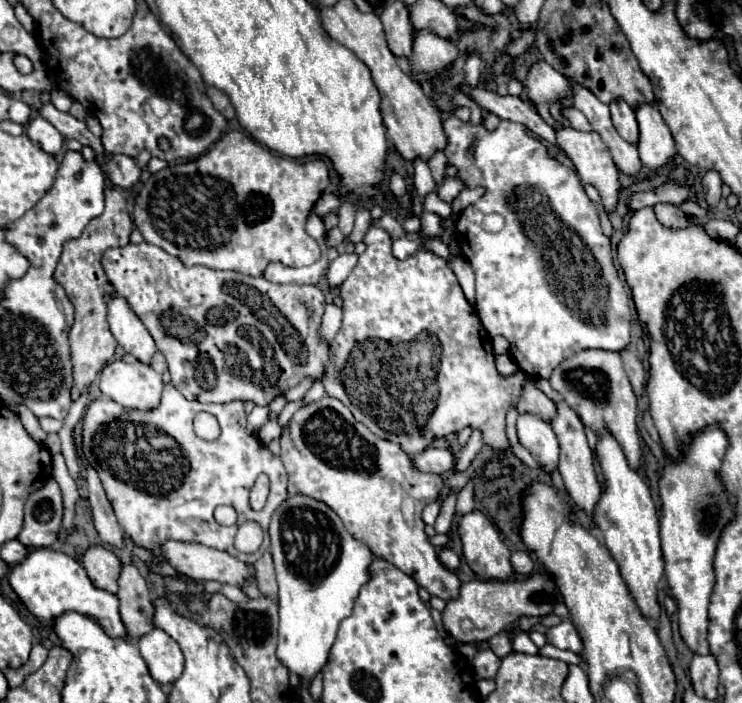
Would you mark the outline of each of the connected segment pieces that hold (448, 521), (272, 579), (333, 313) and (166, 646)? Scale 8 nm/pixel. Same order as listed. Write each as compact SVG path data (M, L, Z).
M450 493L444 503L442 503L442 511L434 523L434 529L436 533L448 533L450 531L450 525L452 525L452 519L454 519L454 507L456 507L456 495Z
M266 551L256 563L254 563L254 569L256 569L256 583L258 583L258 589L264 597L272 599L278 603L278 585L276 585L276 573L274 573L274 563L272 563L272 555Z
M334 303L326 305L326 313L322 319L322 327L320 327L320 337L330 343L340 329L340 321L342 321L342 309L336 307Z
M154 627L148 635L140 637L138 649L148 665L154 681L160 685L176 683L184 671L184 657L178 643L162 629Z

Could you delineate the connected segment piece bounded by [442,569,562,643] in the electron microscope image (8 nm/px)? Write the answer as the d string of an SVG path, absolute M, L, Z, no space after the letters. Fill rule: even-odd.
M544 569L538 573L532 573L530 577L522 581L470 581L464 583L460 589L458 599L448 601L446 609L442 613L442 621L446 631L460 643L472 643L472 641L488 641L496 633L510 627L516 619L522 617L546 617L552 615L554 607L562 603L560 589L556 587L550 573ZM462 621L472 621L472 629L462 629Z

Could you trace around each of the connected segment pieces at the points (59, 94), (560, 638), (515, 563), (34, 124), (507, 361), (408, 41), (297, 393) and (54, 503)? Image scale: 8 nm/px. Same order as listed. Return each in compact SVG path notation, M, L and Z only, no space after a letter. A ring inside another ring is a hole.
M52 91L50 95L52 95L52 105L54 105L58 111L68 113L68 109L70 109L70 105L72 105L72 99L70 99L64 91Z
M562 621L554 627L548 627L546 639L550 645L554 645L558 649L570 649L578 655L582 653L582 639L580 639L578 629L574 627L572 621Z
M524 551L512 553L512 567L518 575L530 575L534 571L534 563L528 557L528 553L524 553Z
M32 117L28 121L26 135L30 137L32 143L40 145L46 153L52 153L52 155L56 155L64 143L64 137L60 135L60 131L42 117Z
M498 355L496 357L496 369L500 375L512 375L518 371L518 365L512 361L510 355Z
M402 1L392 3L388 9L384 9L380 19L384 23L390 51L394 55L408 57L412 47L412 25L408 21L408 5L404 5Z
M304 379L300 385L296 385L296 387L292 387L288 393L286 393L286 401L298 401L298 399L302 399L302 395L312 387L312 379Z
M54 479L34 491L24 505L24 529L18 541L28 549L54 547L58 541L58 529L62 521L62 497Z

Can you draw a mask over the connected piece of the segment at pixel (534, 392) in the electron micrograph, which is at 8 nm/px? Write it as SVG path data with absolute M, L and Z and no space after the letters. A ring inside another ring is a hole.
M528 379L518 401L518 413L536 413L536 417L540 417L542 421L552 423L556 419L556 401L536 389L534 381Z

